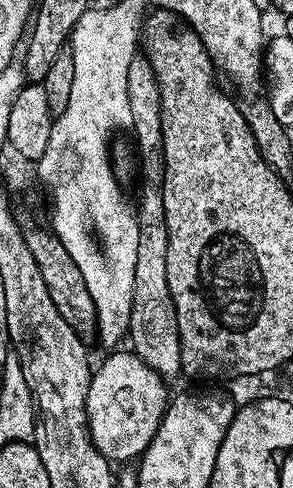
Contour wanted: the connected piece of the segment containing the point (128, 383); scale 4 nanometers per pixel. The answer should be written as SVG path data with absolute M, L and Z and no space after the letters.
M121 350L110 351L113 353L101 365L98 363L92 373L87 392L86 418L94 446L108 461L136 461L147 450L151 438L155 438L157 427L165 417L171 392L165 389L163 377L151 370L147 362L140 360L136 352L117 351Z

